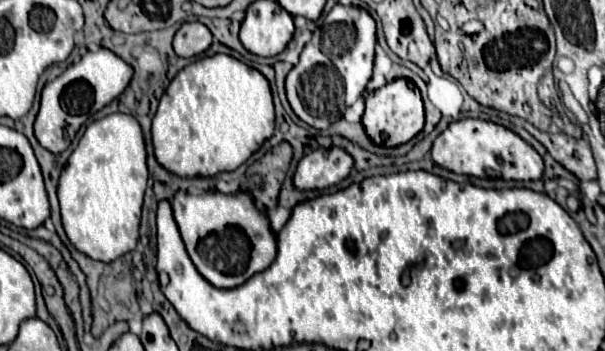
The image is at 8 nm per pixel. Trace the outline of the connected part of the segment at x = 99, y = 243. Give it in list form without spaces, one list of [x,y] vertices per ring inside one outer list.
[[[111,113],[93,121],[59,179],[59,205],[63,229],[71,245],[87,257],[111,263],[135,249],[139,241],[139,221],[143,193],[147,185],[147,161],[141,125],[127,113]]]

